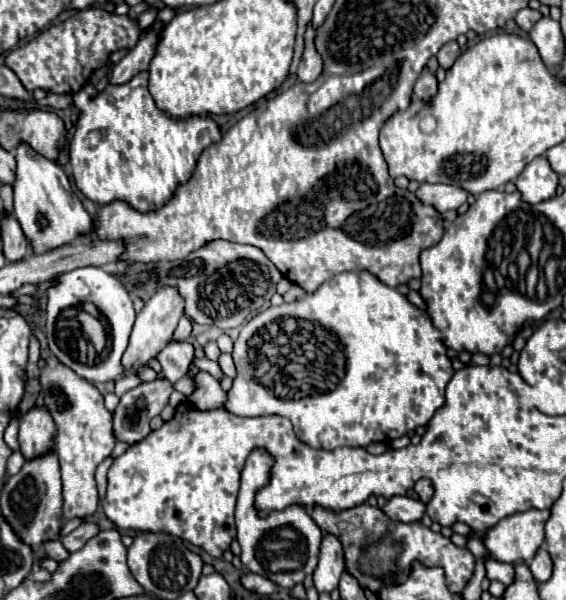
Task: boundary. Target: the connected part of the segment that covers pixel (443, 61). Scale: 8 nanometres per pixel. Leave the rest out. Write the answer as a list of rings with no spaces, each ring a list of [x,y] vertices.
[[[451,41],[451,43],[443,45],[443,47],[439,49],[439,53],[437,53],[439,65],[441,65],[443,69],[451,69],[451,67],[453,67],[453,61],[457,61],[459,53],[461,53],[461,51],[459,51],[459,45],[457,45],[457,41]]]

